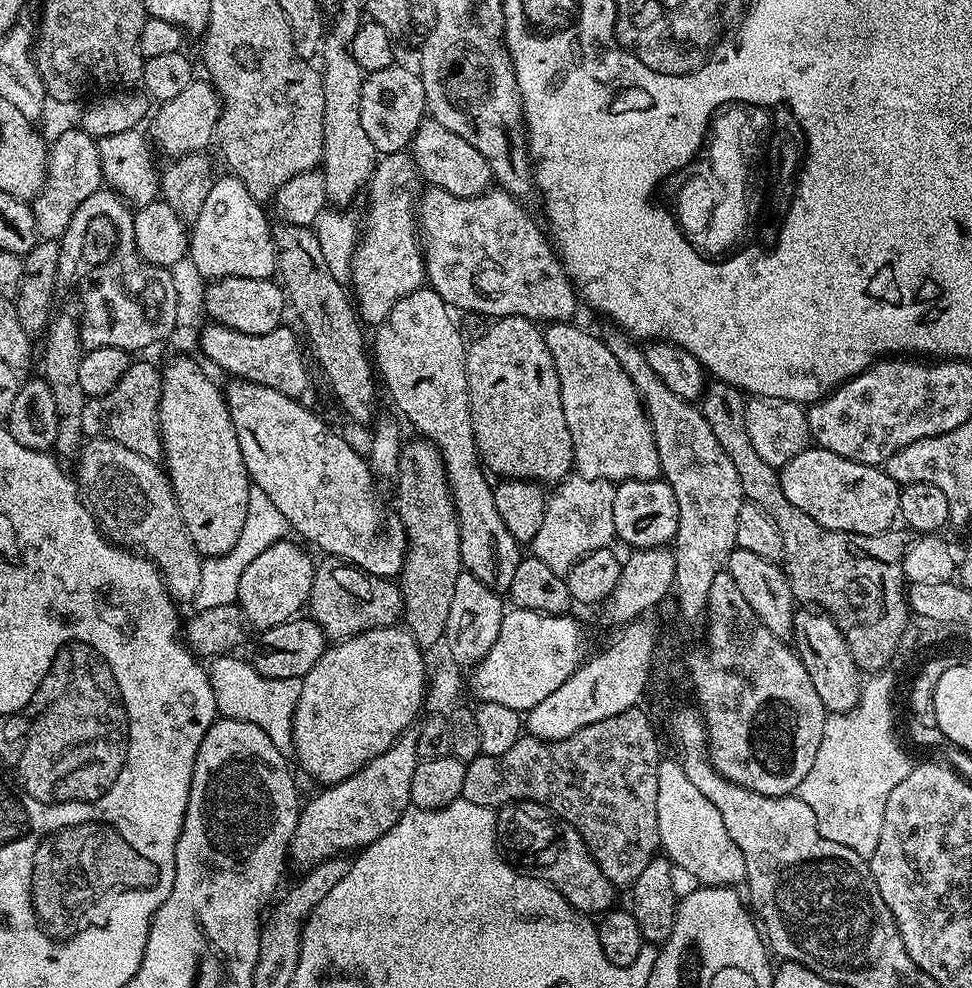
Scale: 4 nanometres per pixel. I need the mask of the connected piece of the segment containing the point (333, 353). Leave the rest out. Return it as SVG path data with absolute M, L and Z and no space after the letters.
M280 222L273 227L272 241L276 243L278 276L286 289L287 303L291 311L293 308L300 315L304 323L303 335L306 340L308 335L312 352L320 362L325 378L332 383L337 402L354 419L371 421L378 380L374 375L369 349L368 352L364 349L364 334L360 330L362 320L354 307L349 289L338 278L334 278L334 274L330 274L330 266L326 266L322 246L318 246L318 238L312 228Z

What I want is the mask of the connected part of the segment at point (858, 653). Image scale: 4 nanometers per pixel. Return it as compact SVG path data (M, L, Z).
M719 382L709 383L698 407L703 412L706 422L710 422L710 430L714 430L718 446L726 450L726 458L730 458L734 470L738 470L738 482L742 482L745 501L758 506L758 510L769 516L782 534L784 551L782 567L790 582L793 601L825 612L834 621L861 673L885 671L891 665L888 663L891 662L892 655L895 654L896 647L899 646L900 639L908 628L908 620L910 621L902 563L906 540L903 540L896 530L878 534L854 534L830 530L818 526L814 518L810 518L810 514L802 514L802 510L798 510L798 506L794 506L794 502L790 502L786 494L782 494L779 471L772 468L770 462L762 462L762 457L750 443L750 434L746 434L746 396L740 389Z

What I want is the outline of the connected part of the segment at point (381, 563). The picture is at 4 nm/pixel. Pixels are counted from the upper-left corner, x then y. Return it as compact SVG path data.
M232 378L227 382L228 388L226 384L223 389L224 400L234 422L234 434L238 434L238 450L242 450L248 479L255 488L262 490L262 494L266 494L266 498L270 498L270 502L274 502L274 506L278 506L289 529L297 532L301 541L309 540L329 557L350 563L371 576L399 577L408 552L408 536L399 516L384 509L367 459L361 453L359 456L334 429L327 428L307 408L307 403L249 380Z

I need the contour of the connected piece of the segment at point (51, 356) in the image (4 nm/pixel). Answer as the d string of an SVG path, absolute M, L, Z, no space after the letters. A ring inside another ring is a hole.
M57 311L46 330L44 344L44 372L43 379L48 381L50 390L54 394L54 403L58 405L58 438L54 449L55 455L75 457L79 453L86 437L82 430L82 410L84 409L85 394L82 385L78 383L78 366L85 354L80 343L80 321L75 315Z

